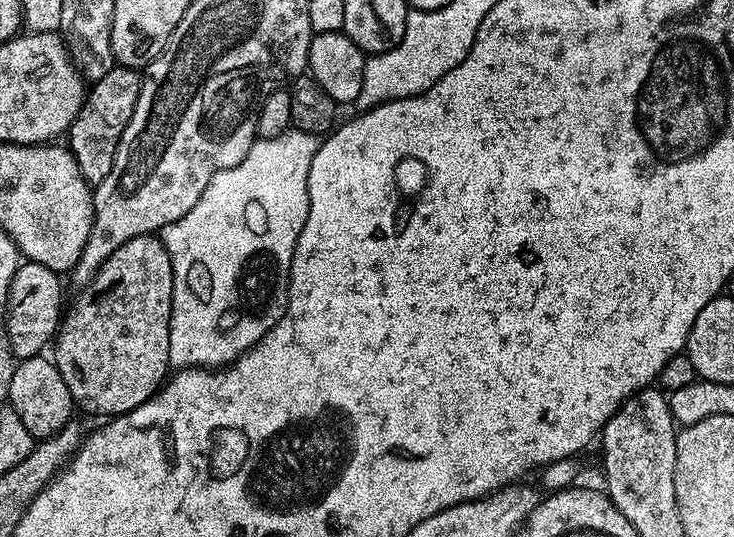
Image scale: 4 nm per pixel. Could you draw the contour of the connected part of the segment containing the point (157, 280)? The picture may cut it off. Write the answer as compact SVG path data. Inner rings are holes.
M156 234L130 238L130 242L118 246L118 250L114 250L114 254L110 254L110 258L106 258L106 262L102 262L102 266L92 275L92 279L83 285L79 291L76 301L69 308L67 305L59 329L54 337L54 349L56 348L54 363L56 369L58 374L62 374L62 382L66 382L66 390L70 390L73 405L79 411L81 408L82 411L89 412L92 416L104 416L100 418L121 416L138 406L142 406L149 398L156 395L170 372L168 359L170 358L170 314L172 313L172 263L163 239Z

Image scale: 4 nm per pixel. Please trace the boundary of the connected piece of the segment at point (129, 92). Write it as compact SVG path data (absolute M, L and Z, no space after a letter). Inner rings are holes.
M113 66L87 89L84 104L66 133L66 147L78 162L78 170L82 170L89 185L100 184L106 178L106 174L110 174L118 142L134 114L141 83L142 76L137 69Z

